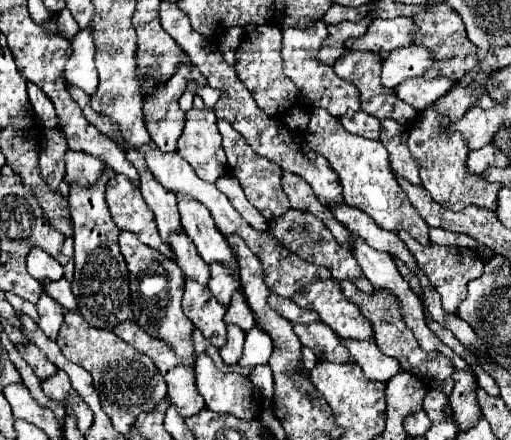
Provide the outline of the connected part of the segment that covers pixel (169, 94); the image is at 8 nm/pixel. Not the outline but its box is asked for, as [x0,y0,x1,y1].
[144,66,206,152]

